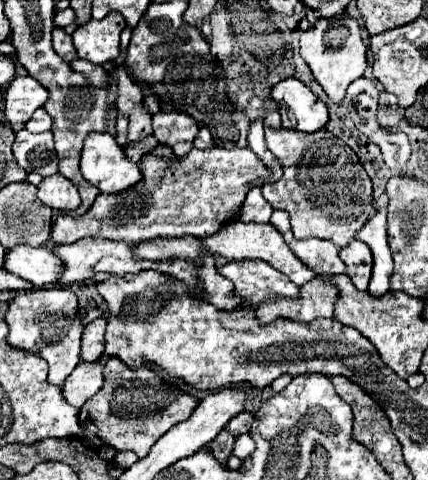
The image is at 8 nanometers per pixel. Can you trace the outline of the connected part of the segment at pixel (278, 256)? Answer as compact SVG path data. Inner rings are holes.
M228 221L226 227L222 227L218 233L210 235L204 239L204 243L218 255L222 257L224 261L242 261L242 259L262 259L266 263L270 263L274 269L282 271L292 283L296 285L304 285L308 283L312 277L316 277L316 273L306 265L302 263L292 251L290 247L286 247L282 235L272 227L272 223L264 223L264 225L258 225L258 223L242 223L242 221Z

